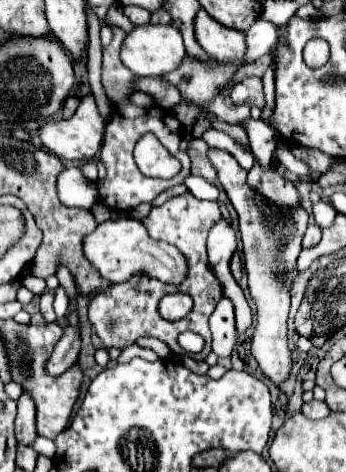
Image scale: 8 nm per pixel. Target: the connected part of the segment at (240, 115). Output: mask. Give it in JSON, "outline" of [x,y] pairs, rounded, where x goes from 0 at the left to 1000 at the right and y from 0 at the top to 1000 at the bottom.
{"outline":[[[633,199],[604,225],[592,225],[592,233],[616,237],[627,250],[639,250],[645,258],[662,258],[662,263],[697,263],[720,250],[720,225],[679,225],[668,216],[662,203],[645,203]]]}

